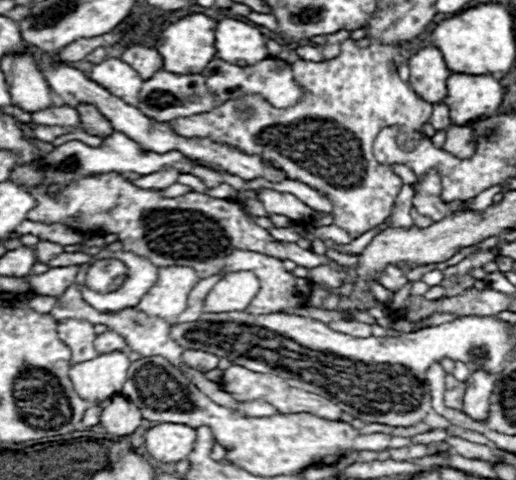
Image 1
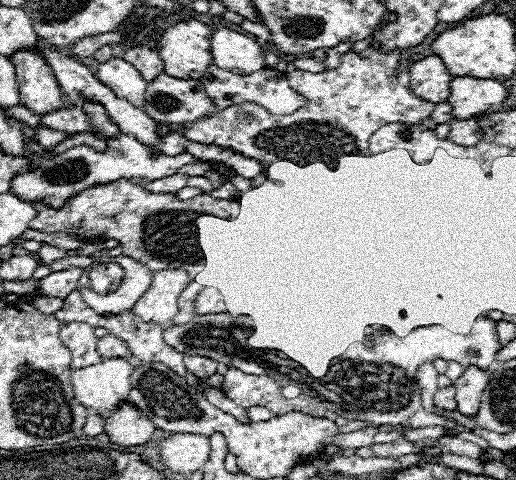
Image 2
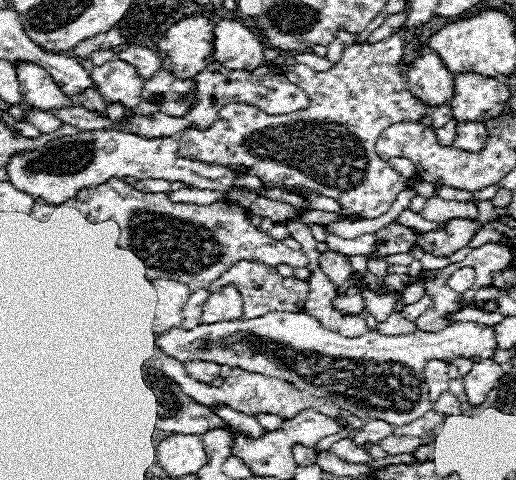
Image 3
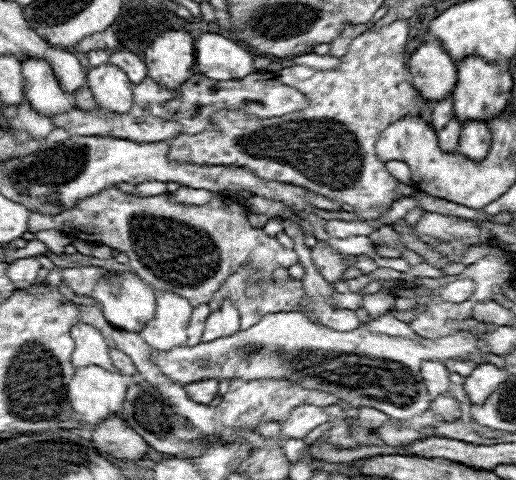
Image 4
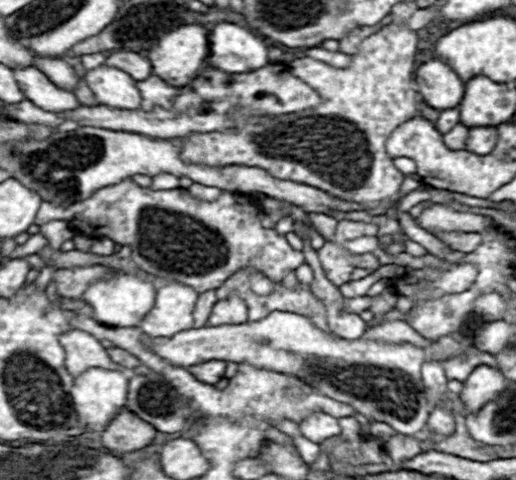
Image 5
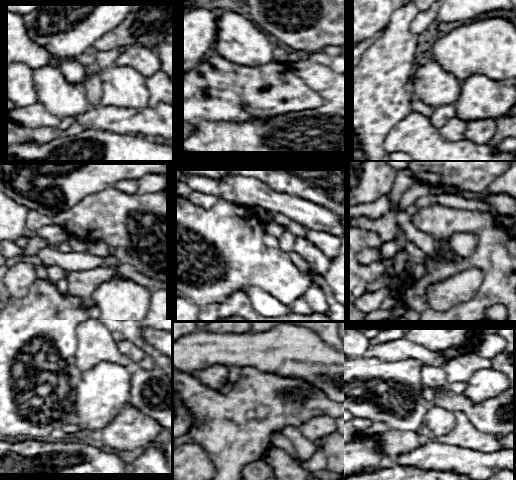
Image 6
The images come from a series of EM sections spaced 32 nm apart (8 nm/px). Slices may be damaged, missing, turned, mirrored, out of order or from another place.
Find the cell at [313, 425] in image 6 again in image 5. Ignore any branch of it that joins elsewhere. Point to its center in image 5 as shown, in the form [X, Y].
[321, 426]

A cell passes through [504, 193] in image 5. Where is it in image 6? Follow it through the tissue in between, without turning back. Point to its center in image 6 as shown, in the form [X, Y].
[514, 182]

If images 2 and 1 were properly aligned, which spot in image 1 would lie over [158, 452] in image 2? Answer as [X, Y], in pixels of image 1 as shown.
[144, 443]

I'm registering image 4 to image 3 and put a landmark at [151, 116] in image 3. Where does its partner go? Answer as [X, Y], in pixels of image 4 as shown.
[141, 121]

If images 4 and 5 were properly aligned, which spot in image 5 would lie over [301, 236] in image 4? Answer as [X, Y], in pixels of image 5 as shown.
[310, 238]

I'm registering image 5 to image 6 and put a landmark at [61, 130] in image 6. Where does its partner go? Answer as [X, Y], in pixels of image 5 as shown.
[57, 124]

